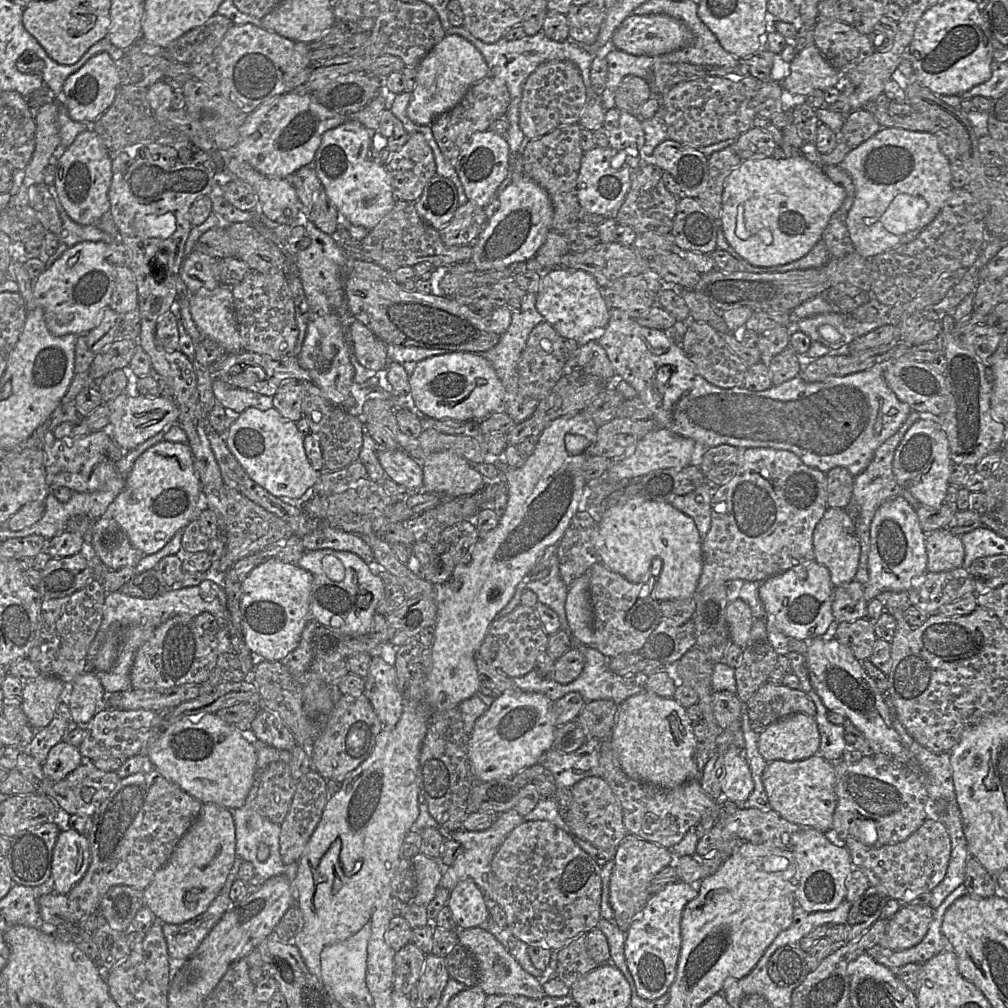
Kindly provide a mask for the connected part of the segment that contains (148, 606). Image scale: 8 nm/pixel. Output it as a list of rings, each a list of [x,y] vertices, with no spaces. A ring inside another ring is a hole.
[[[199,585],[183,587],[177,590],[168,589],[162,595],[152,599],[131,597],[120,591],[107,593],[104,601],[103,620],[88,650],[88,670],[95,672],[107,695],[132,689],[130,670],[134,662],[135,654],[151,637],[154,630],[174,616],[187,614],[196,618],[203,612],[210,612],[216,618],[220,630],[227,627],[227,609],[222,606],[218,596],[212,601],[204,600],[201,596]],[[113,625],[122,627],[117,660],[111,670],[106,672],[95,671],[93,669],[93,660],[104,642],[109,628]]]

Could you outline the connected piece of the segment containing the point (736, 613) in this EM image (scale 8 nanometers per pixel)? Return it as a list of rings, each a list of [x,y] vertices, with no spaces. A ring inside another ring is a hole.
[[[739,597],[731,601],[726,608],[726,621],[732,643],[746,647],[754,622],[750,606]]]

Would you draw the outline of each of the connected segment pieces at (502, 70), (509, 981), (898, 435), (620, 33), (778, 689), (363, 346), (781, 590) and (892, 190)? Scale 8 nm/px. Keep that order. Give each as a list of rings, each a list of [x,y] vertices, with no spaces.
[[[451,26],[446,33],[447,35],[459,35],[469,41],[471,44],[473,44],[483,55],[489,69],[489,75],[498,78],[499,80],[504,82],[509,91],[510,102],[506,112],[506,115],[509,119],[509,129],[506,133],[502,135],[509,144],[510,149],[507,174],[513,175],[516,154],[518,153],[519,147],[525,139],[525,136],[519,126],[519,108],[523,95],[523,87],[529,75],[540,64],[552,60],[570,61],[574,63],[580,70],[584,85],[586,87],[588,99],[590,97],[600,97],[596,96],[593,93],[590,80],[590,70],[595,55],[588,53],[582,48],[581,45],[571,41],[570,39],[564,42],[557,42],[548,38],[543,31],[540,31],[536,35],[526,35],[523,38],[517,40],[509,41],[505,38],[501,38],[495,43],[485,43],[472,36],[470,32],[466,30],[463,26]]]
[[[482,927],[458,930],[458,943],[473,956],[478,967],[478,986],[488,995],[526,996],[541,999],[545,996],[542,981],[527,973],[517,960],[489,931]]]
[[[912,410],[899,430],[877,448],[871,463],[865,469],[865,471],[854,477],[851,501],[849,505],[844,509],[848,511],[850,516],[854,519],[855,523],[855,532],[860,544],[860,557],[854,579],[862,584],[867,584],[869,581],[868,558],[870,552],[870,527],[877,509],[883,503],[900,496],[903,497],[914,509],[920,507],[921,505],[908,490],[896,482],[892,469],[892,461],[895,449],[897,448],[905,432],[919,418],[931,417],[936,416],[933,416],[930,413],[920,413]]]
[[[631,14],[621,22],[611,38],[610,47],[632,55],[659,56],[691,45],[693,34],[680,20],[666,14]]]
[[[767,682],[752,695],[746,705],[751,729],[758,734],[787,716],[803,713],[815,718],[817,713],[815,704],[802,690]]]
[[[355,320],[349,333],[357,361],[366,369],[378,371],[386,366],[386,343],[376,337],[364,324]]]
[[[814,559],[762,581],[759,597],[767,613],[773,617],[773,624],[778,630],[790,638],[805,640],[822,636],[834,621],[834,589],[828,568]]]
[[[881,127],[869,139],[851,148],[839,164],[851,176],[855,186],[854,203],[845,224],[855,251],[868,259],[911,242],[934,220],[953,189],[950,161],[941,152],[935,133],[898,127]]]

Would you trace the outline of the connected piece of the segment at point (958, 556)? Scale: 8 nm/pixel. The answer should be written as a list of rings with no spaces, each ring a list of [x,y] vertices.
[[[945,528],[928,533],[925,537],[927,571],[949,571],[962,566],[965,550],[960,536]]]

